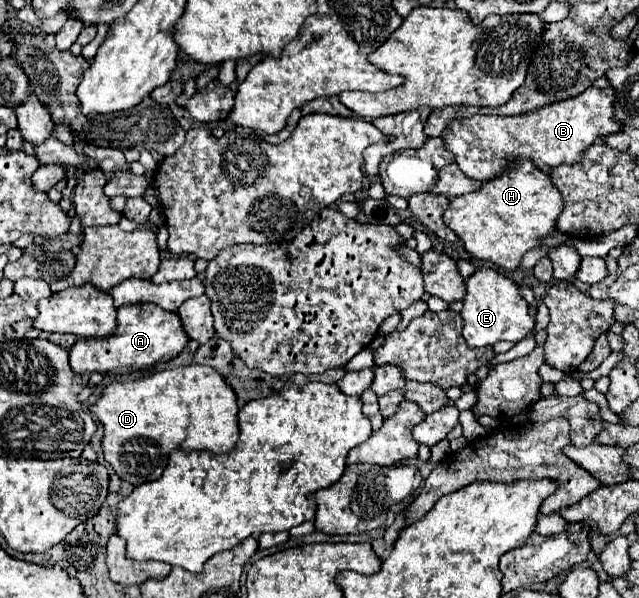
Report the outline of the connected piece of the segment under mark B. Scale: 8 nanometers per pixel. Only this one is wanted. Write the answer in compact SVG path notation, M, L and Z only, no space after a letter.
M590 86L576 98L546 104L536 112L524 112L520 116L470 116L452 120L442 132L442 140L454 154L460 170L472 180L486 182L516 158L528 158L536 168L548 172L548 168L578 162L580 154L598 138L620 132L622 126L614 120L614 98L610 88L598 90Z

